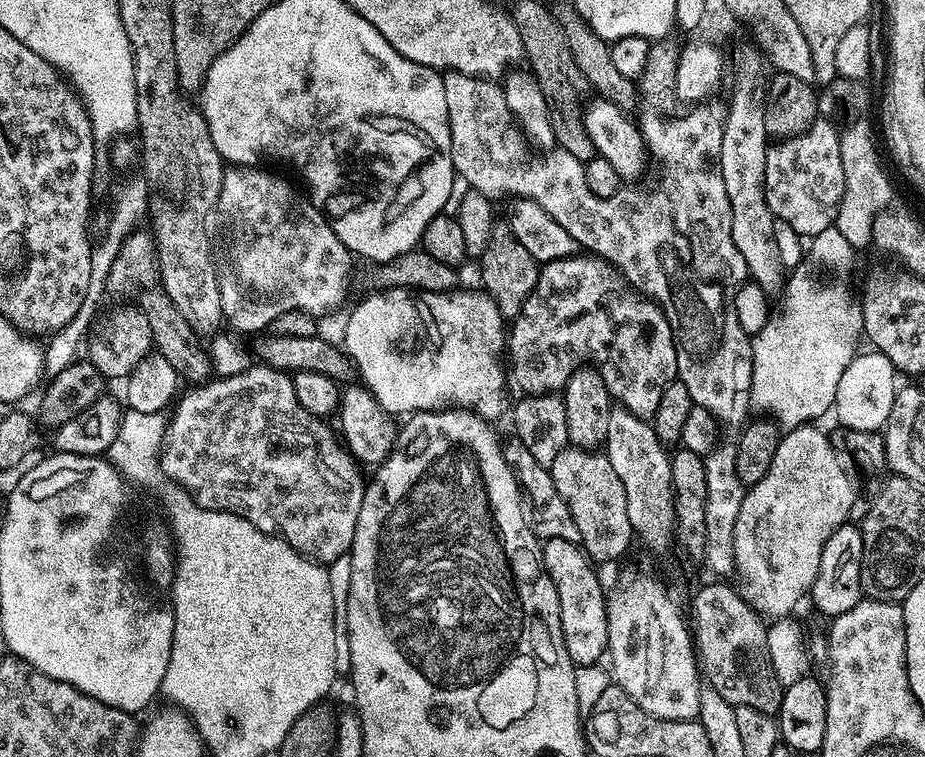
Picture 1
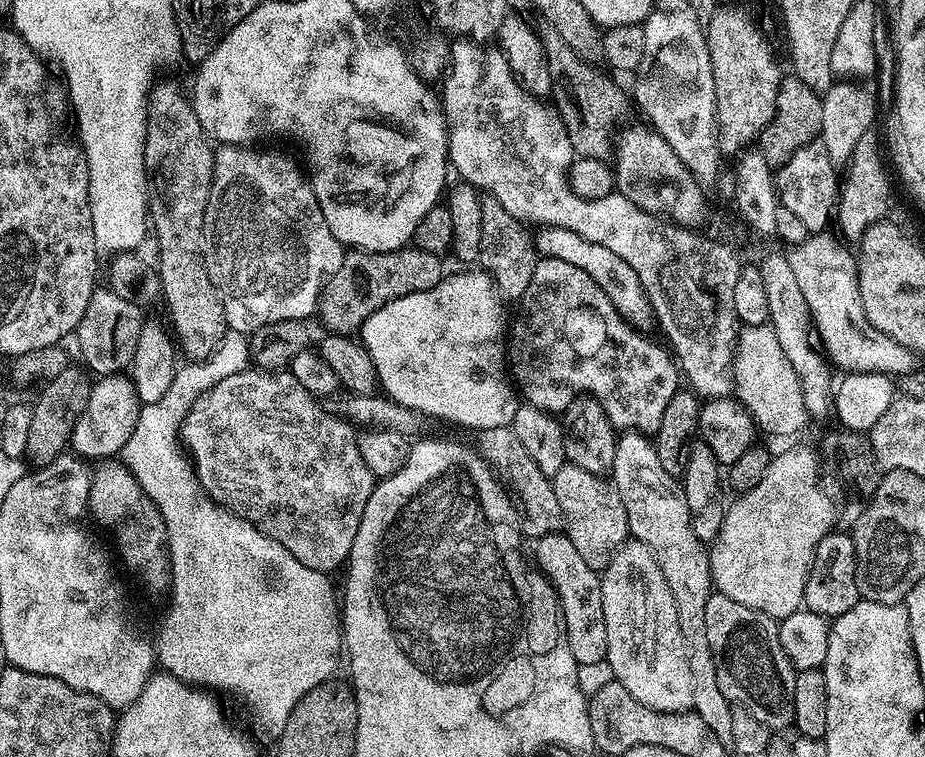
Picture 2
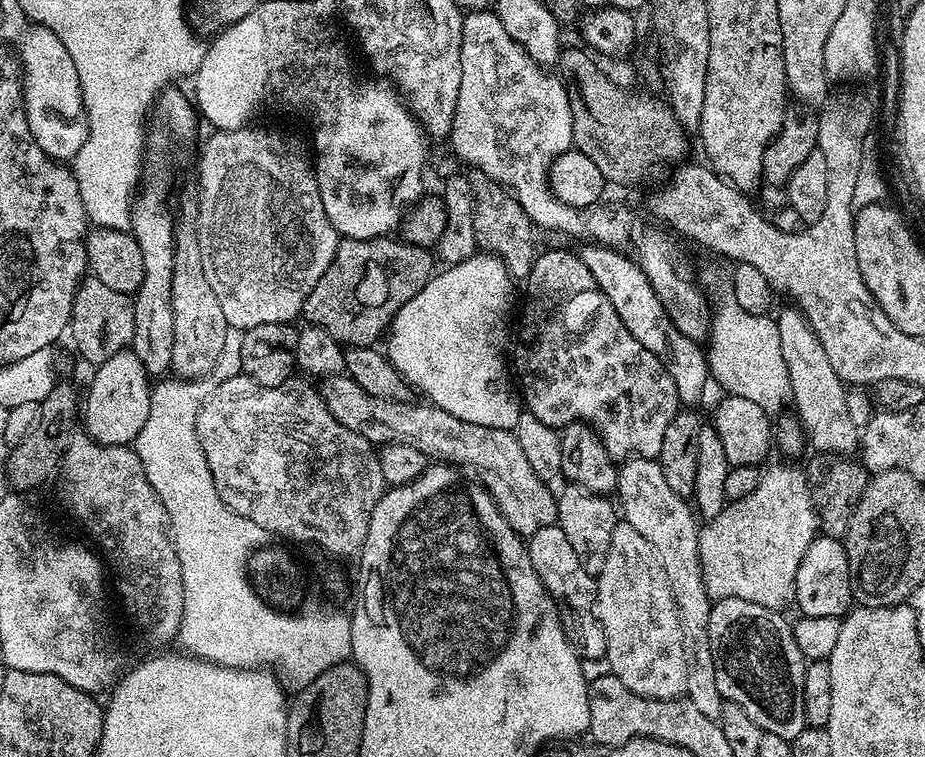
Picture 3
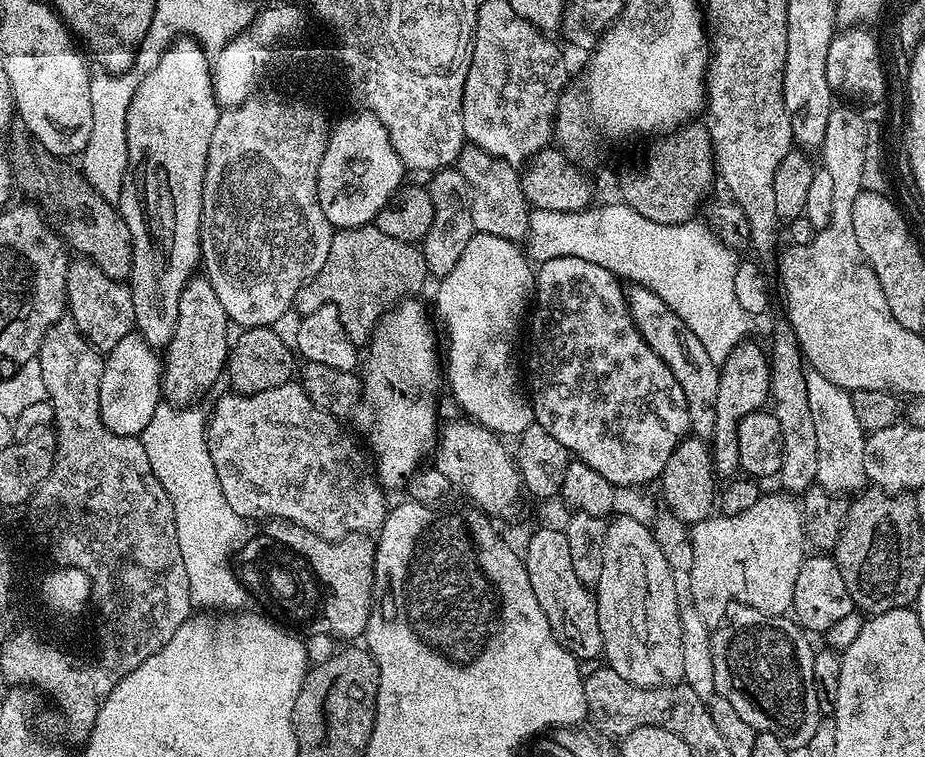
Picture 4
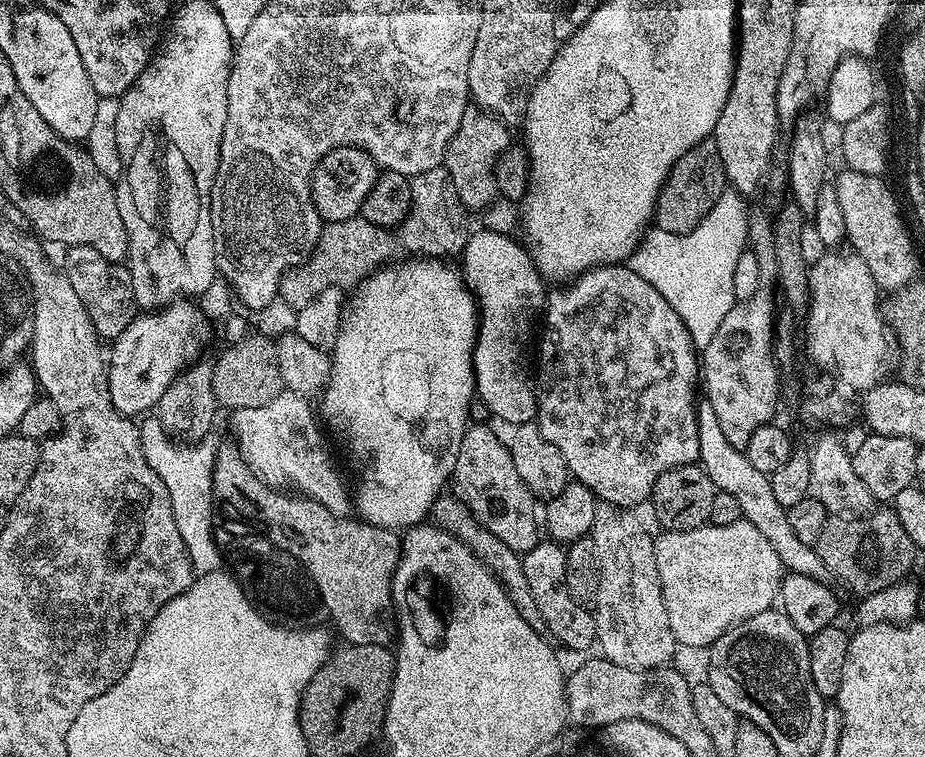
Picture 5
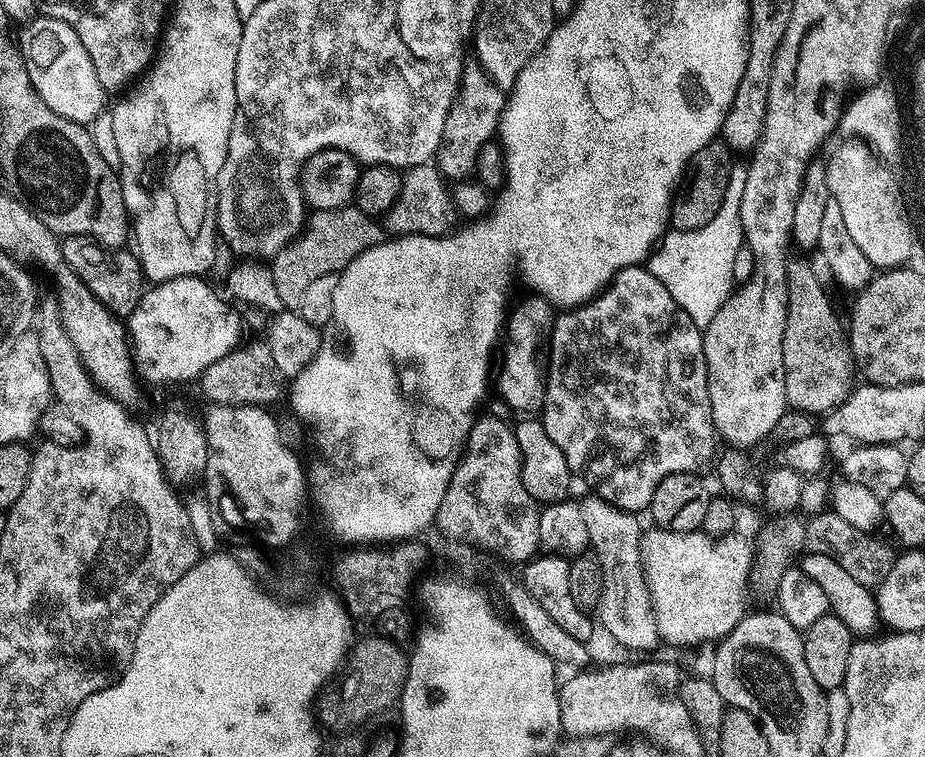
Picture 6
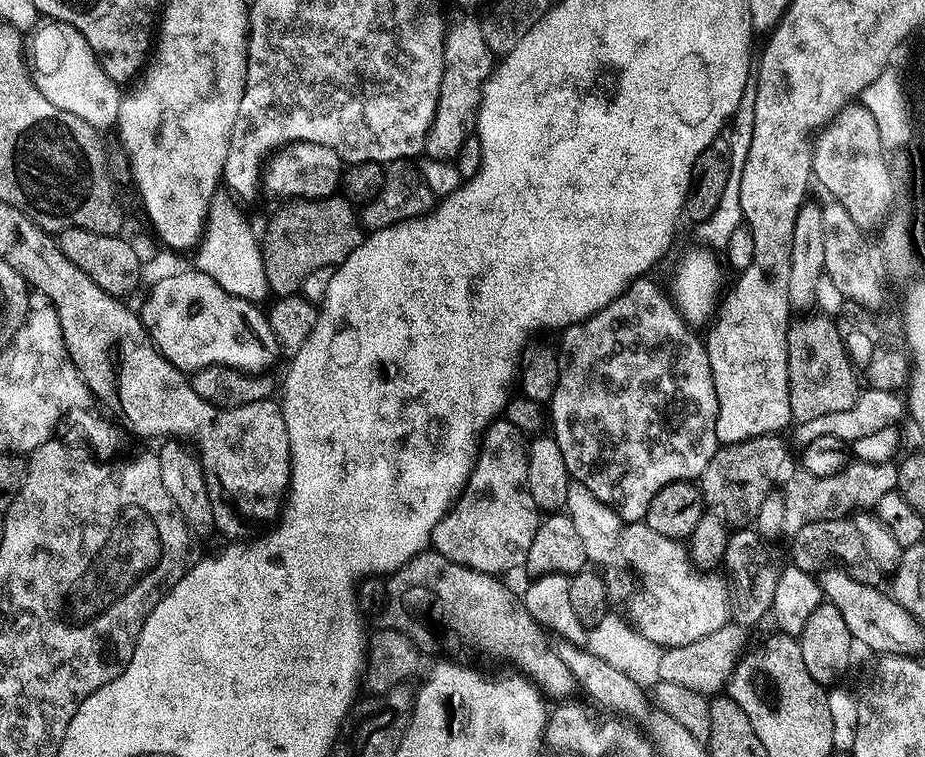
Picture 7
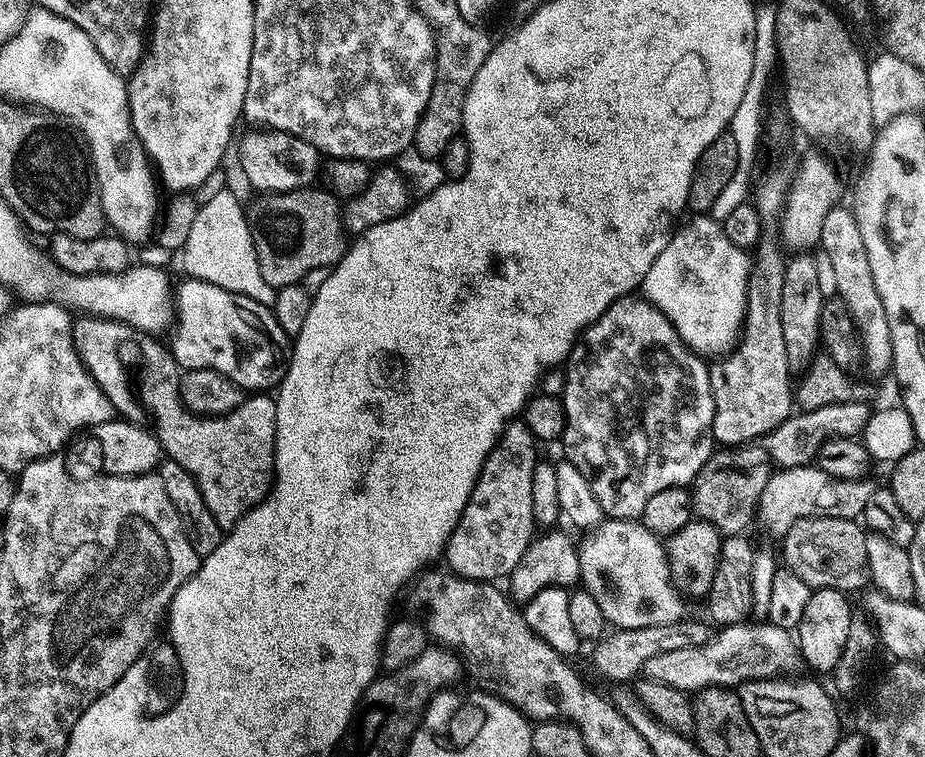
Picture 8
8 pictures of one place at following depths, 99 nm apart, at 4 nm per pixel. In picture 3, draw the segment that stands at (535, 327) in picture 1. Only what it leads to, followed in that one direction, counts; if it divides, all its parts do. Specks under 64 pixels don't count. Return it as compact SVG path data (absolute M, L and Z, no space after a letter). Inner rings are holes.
M541 251L526 281L528 304L536 319L536 333L532 336L532 349L525 360L514 364L514 372L520 375L522 404L527 411L546 422L546 426L563 430L577 421L591 425L613 460L623 462L629 458L656 458L662 450L662 442L676 421L676 413L682 405L674 379L650 350L626 330L615 313L614 306L596 284L590 270L580 261L575 251Z

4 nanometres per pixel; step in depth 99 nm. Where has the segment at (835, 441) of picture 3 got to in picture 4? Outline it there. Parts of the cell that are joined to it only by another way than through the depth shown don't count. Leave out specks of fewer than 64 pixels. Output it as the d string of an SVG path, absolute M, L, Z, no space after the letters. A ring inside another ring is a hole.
M808 370L804 373L806 397L813 412L815 437L818 438L818 468L815 483L828 494L865 491L868 475L864 469L864 441L866 433L854 414L851 395L834 386L830 378Z

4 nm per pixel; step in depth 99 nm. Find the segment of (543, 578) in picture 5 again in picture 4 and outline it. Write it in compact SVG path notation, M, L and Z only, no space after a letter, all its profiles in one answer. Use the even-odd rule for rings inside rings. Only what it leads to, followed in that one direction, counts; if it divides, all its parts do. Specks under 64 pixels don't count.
M563 527L538 529L529 538L528 545L522 548L522 559L534 598L538 598L538 606L542 606L542 614L546 614L546 622L550 622L550 630L554 630L557 642L577 660L601 659L604 639L598 622L596 598L593 589L578 582L578 574L574 574L570 542L566 542Z

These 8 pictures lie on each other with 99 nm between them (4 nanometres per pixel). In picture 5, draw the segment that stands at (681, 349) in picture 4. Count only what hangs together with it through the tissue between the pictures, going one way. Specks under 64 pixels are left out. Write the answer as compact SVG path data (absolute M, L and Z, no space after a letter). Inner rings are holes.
M706 398L697 403L696 417L700 455L698 463L706 470L710 482L714 482L719 491L734 494L734 498L738 498L741 517L758 526L758 530L762 530L762 536L766 538L766 542L770 542L770 546L774 546L774 554L778 554L788 572L806 574L808 578L827 581L830 576L828 567L816 553L815 547L806 545L797 534L794 534L793 527L787 522L788 509L782 507L774 498L770 475L757 470L744 450L730 446L730 442L726 442L726 434L722 434L722 425L718 423L718 414L714 414L714 406Z

